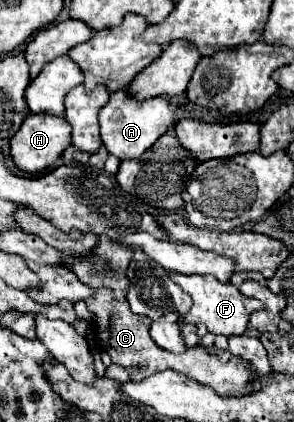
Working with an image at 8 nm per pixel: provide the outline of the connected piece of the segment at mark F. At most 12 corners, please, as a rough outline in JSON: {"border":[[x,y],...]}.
{"border":[[168,273],[190,297],[184,323],[242,335],[264,305],[210,275]]}

